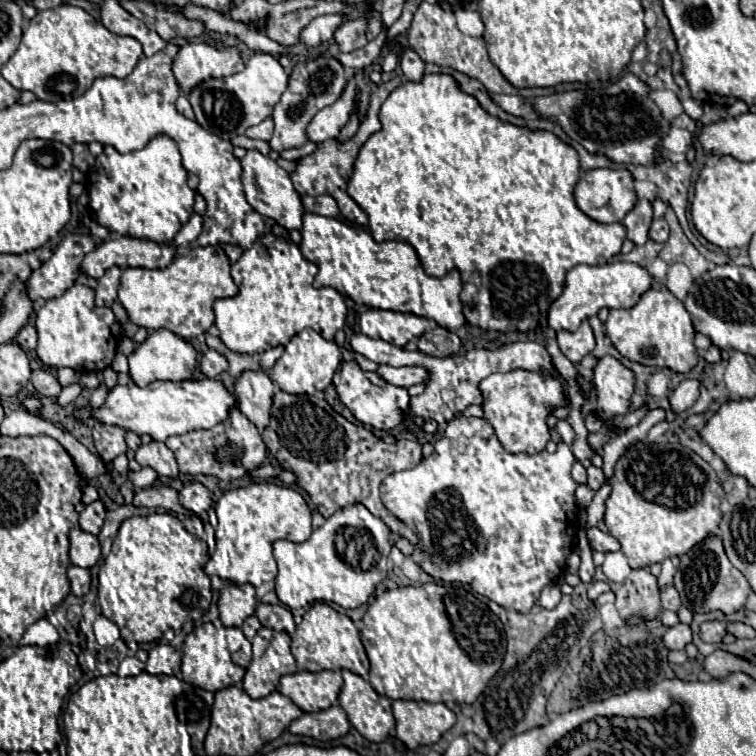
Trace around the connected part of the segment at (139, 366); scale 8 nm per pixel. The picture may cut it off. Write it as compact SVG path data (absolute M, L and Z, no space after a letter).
M167 329L153 331L149 335L149 339L145 343L141 343L133 355L129 355L129 375L139 387L145 387L157 379L159 381L173 381L173 383L193 379L195 369L197 369L195 347Z

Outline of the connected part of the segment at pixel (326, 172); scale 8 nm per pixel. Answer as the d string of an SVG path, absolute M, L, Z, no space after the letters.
M395 77L395 79L391 79L391 81L387 81L387 83L381 83L381 85L377 85L377 87L373 89L373 93L371 93L371 105L369 105L367 117L365 117L365 121L361 123L361 127L359 127L359 131L355 133L355 137L351 137L351 139L349 139L347 143L343 143L343 145L339 145L339 143L333 141L333 139L331 139L331 141L325 141L325 143L319 143L319 149L317 149L315 153L311 153L311 155L307 155L307 157L303 157L303 159L297 161L297 169L295 169L295 173L291 175L291 181L293 181L293 187L295 187L295 191L297 191L299 195L317 195L317 189L323 189L321 193L329 193L329 195L337 201L339 213L341 213L343 219L347 219L351 225L361 225L361 227L367 225L367 215L365 215L365 211L349 197L347 185L349 185L349 179L351 179L351 173L353 173L353 163L355 163L355 159L357 159L359 149L361 149L363 143L369 139L369 135L373 135L373 133L377 133L377 131L381 129L381 121L379 121L381 103L387 99L389 91L393 91L393 87L399 87L401 83L405 83L405 81L403 81L401 77Z

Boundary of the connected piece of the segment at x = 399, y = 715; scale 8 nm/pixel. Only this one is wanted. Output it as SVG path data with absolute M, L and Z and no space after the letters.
M393 701L393 715L397 721L397 737L407 749L433 745L455 725L455 713L443 703Z

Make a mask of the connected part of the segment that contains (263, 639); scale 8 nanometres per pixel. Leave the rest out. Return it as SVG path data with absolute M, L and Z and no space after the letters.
M261 627L253 643L253 661L245 671L243 689L249 697L261 699L277 689L283 675L297 673L287 633L277 633Z

